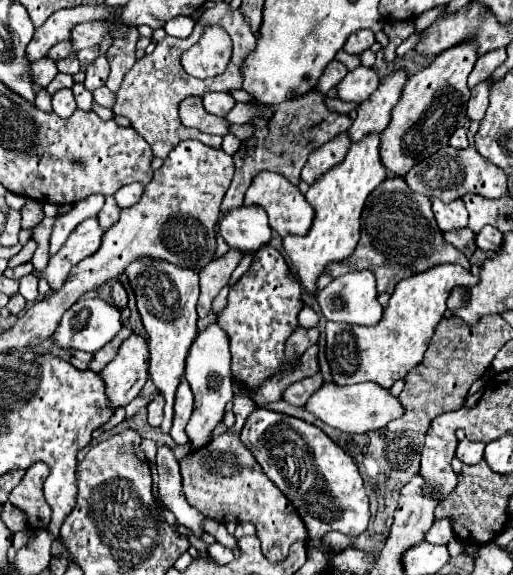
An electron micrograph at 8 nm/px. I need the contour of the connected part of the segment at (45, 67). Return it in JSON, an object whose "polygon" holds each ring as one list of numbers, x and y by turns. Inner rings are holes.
{"polygon":[[40,58,38,62,34,62,30,66,30,74,32,74,32,82,34,84,46,88,52,82,52,78,58,74,58,70,56,70,56,64,52,60]]}

